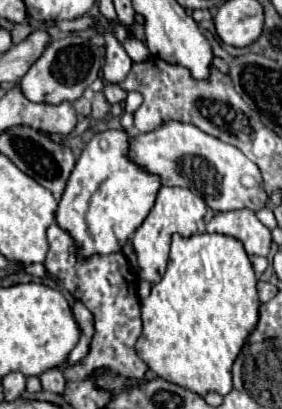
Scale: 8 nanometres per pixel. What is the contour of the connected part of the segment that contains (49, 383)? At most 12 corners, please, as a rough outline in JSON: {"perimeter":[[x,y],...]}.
{"perimeter":[[59,367],[45,371],[43,389],[63,393],[65,377]]}

